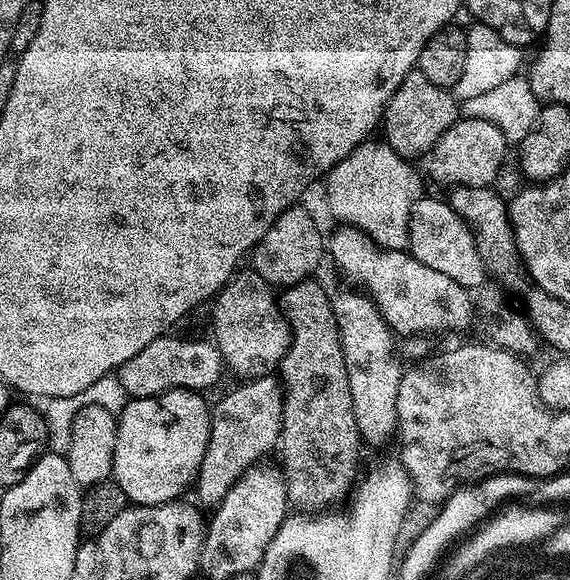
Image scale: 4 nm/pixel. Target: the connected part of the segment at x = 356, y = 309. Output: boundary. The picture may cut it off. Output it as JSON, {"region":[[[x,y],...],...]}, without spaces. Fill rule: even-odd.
{"region":[[[360,290],[333,292],[333,313],[339,326],[343,358],[347,362],[347,382],[351,382],[351,402],[362,441],[369,447],[381,445],[397,432],[397,399],[403,365],[393,353],[395,334],[377,309]]]}

